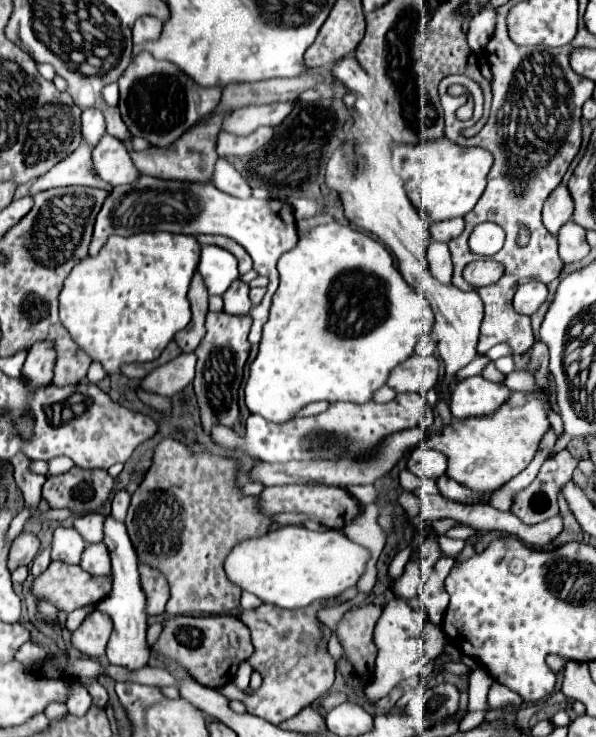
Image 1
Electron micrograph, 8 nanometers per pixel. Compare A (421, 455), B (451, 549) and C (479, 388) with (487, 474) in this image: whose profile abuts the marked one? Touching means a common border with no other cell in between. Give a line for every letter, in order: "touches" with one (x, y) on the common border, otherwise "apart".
A: touches (441, 453)
B: apart
C: touches (485, 415)

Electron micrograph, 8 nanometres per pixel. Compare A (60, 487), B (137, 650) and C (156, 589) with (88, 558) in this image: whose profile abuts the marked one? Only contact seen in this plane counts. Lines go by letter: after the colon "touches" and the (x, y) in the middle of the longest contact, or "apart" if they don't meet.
A: apart
B: touches (109, 556)
C: apart

